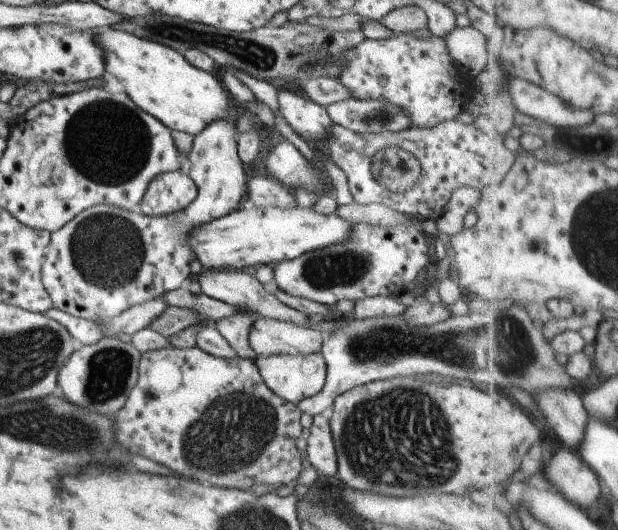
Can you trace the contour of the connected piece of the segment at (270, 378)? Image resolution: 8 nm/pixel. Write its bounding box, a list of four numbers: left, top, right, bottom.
[256,352,326,404]

